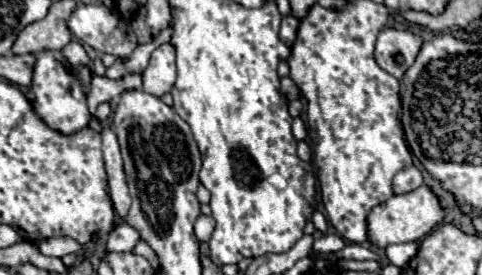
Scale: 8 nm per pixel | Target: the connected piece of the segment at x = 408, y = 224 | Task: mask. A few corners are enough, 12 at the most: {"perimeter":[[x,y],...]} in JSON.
{"perimeter":[[427,186],[367,214],[373,246],[421,240],[445,212]]}

